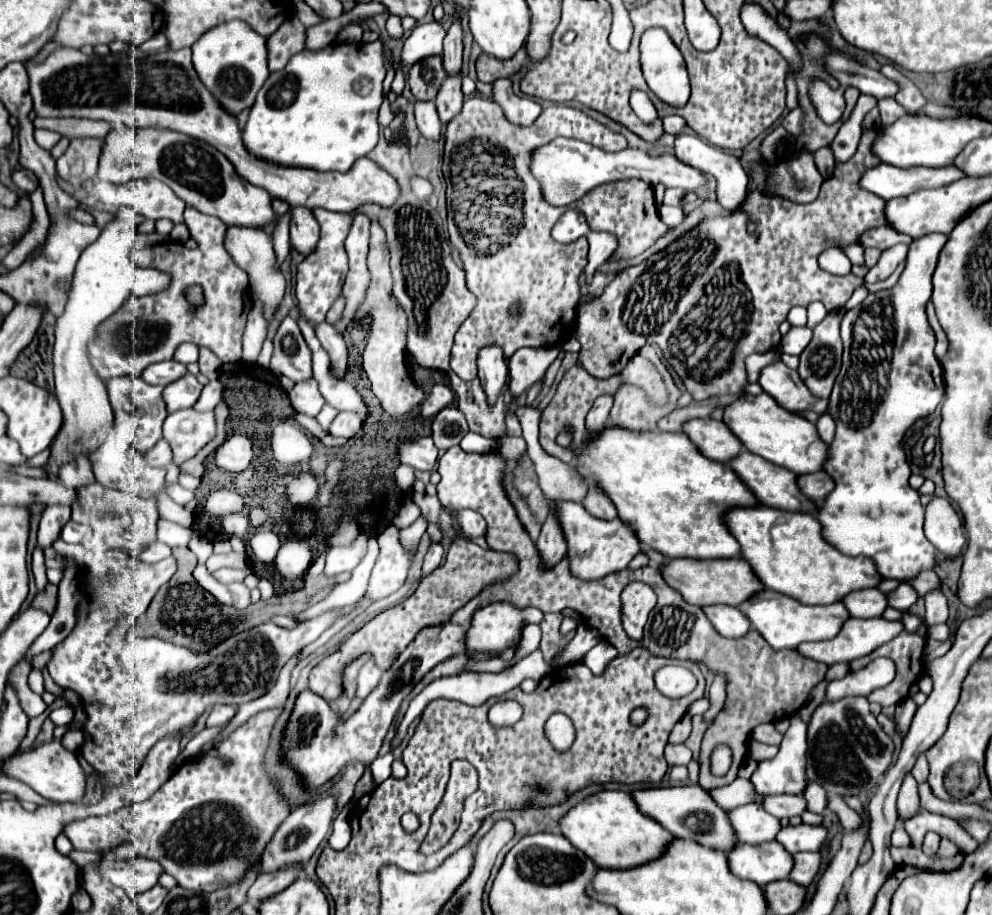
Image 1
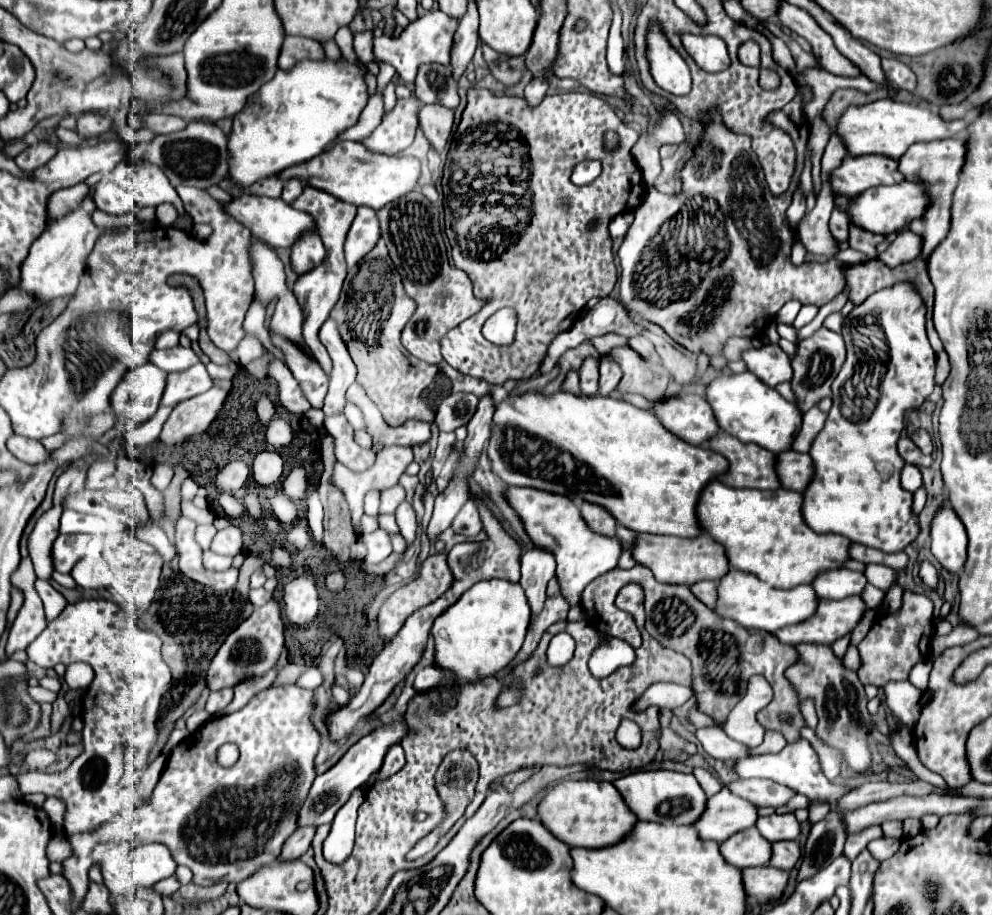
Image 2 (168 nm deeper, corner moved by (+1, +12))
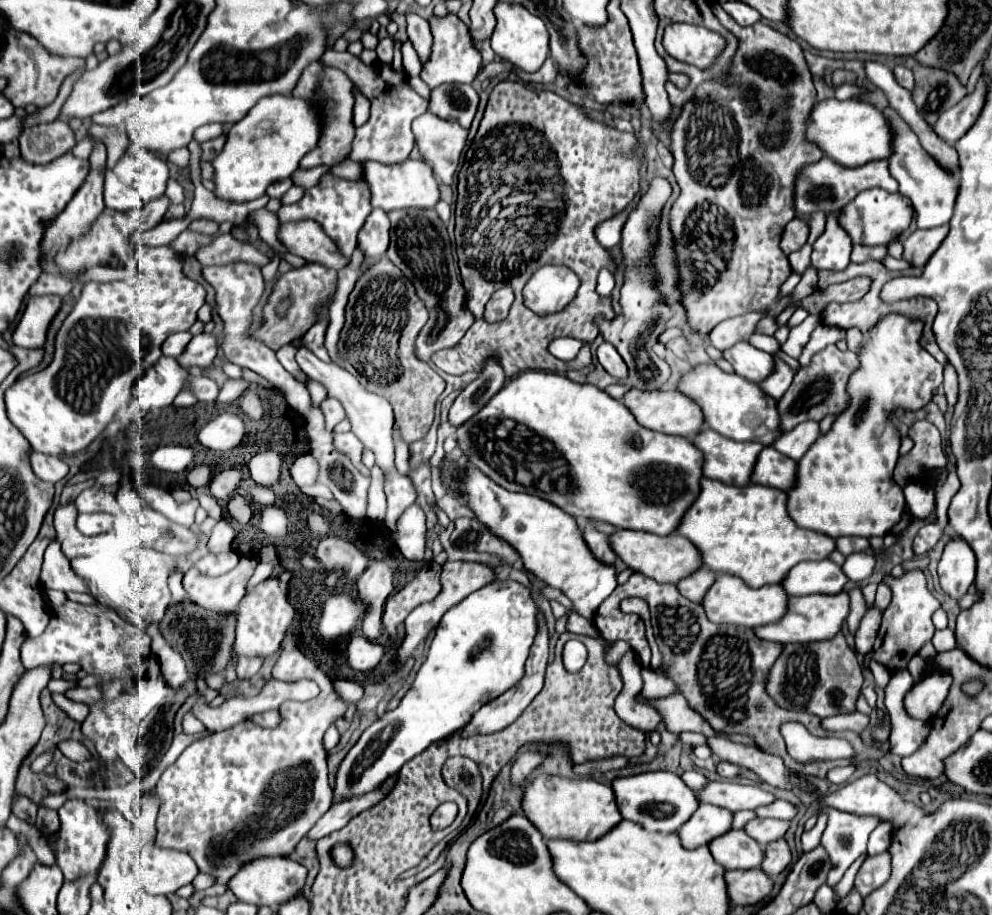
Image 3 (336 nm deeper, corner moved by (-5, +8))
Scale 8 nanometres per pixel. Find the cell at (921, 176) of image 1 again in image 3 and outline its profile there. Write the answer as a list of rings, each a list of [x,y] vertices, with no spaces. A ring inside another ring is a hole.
[[[823,156],[819,162],[805,166],[801,170],[801,174],[797,176],[795,208],[799,214],[811,214],[815,210],[823,210],[829,214],[833,210],[847,206],[859,192],[869,190],[869,188],[883,188],[887,192],[897,192],[899,186],[895,182],[895,178],[889,174],[887,160],[875,160],[875,162],[857,166],[857,168],[847,168],[847,166],[839,166],[837,162],[831,162],[831,158]]]

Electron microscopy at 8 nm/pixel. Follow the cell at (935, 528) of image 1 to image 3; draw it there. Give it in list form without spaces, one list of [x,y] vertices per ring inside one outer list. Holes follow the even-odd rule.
[[[951,536],[939,562],[939,580],[945,594],[959,600],[975,580],[975,554],[959,536]]]

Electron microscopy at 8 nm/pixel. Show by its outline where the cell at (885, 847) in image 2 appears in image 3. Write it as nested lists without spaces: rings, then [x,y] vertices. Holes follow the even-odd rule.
[[[883,852],[883,854],[877,854],[877,856],[869,856],[863,862],[861,870],[857,872],[855,888],[865,898],[871,890],[875,890],[883,882],[887,882],[889,874],[891,874],[891,854],[889,852]]]

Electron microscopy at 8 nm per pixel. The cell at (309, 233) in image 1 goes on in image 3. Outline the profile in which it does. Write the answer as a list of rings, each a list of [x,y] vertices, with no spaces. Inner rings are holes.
[[[307,262],[301,268],[291,268],[289,272],[285,272],[277,280],[269,302],[263,308],[265,324],[263,324],[261,330],[255,332],[255,336],[261,342],[265,342],[271,350],[279,350],[281,346],[289,344],[291,338],[297,338],[297,336],[305,334],[309,330],[309,326],[315,322],[315,314],[313,314],[315,304],[319,304],[321,300],[329,298],[329,294],[335,290],[335,282],[337,282],[337,272],[331,270],[331,268],[327,268],[327,266],[315,264],[315,262]],[[283,300],[289,300],[289,308],[287,308],[287,314],[285,316],[279,316],[277,314],[277,306]]]

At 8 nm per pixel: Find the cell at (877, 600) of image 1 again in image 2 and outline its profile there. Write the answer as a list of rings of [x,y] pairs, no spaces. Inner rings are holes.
[[[825,570],[819,572],[813,582],[811,588],[815,590],[815,594],[819,598],[831,598],[831,600],[841,600],[847,598],[849,594],[861,594],[865,588],[867,580],[861,572],[851,572],[851,570]]]

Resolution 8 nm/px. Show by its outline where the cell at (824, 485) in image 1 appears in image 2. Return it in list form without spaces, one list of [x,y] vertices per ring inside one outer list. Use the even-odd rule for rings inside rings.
[[[793,450],[779,452],[777,462],[775,462],[775,472],[783,488],[803,492],[813,476],[811,458],[807,454],[799,454]]]

